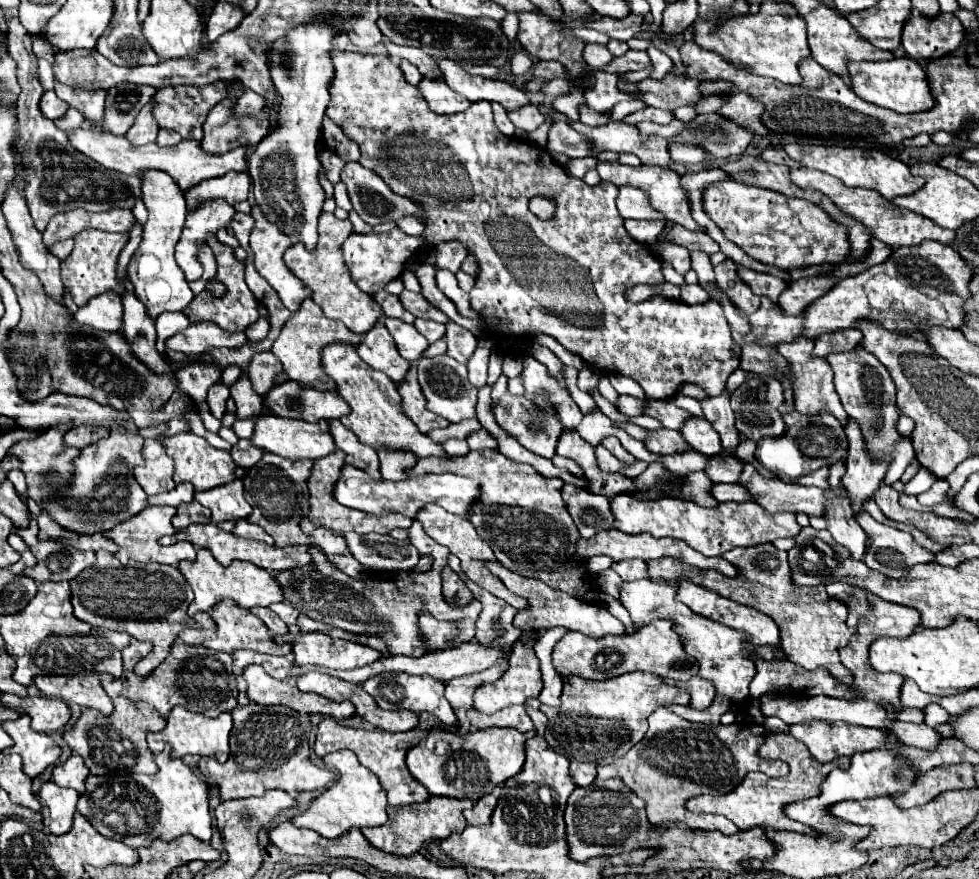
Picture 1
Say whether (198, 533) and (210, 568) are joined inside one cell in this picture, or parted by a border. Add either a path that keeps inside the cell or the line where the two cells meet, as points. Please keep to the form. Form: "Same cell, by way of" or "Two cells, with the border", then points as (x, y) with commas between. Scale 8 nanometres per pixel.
Two cells, with the border (196, 549), (206, 548), (210, 550), (210, 553), (225, 566), (230, 565), (232, 561), (247, 561), (273, 574)

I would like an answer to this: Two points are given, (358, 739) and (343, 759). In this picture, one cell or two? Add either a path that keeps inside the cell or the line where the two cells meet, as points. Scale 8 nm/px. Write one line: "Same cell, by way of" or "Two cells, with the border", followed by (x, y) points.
Two cells, with the border (322, 758), (326, 756), (326, 753), (347, 749), (353, 751), (357, 755), (359, 762), (370, 770)

